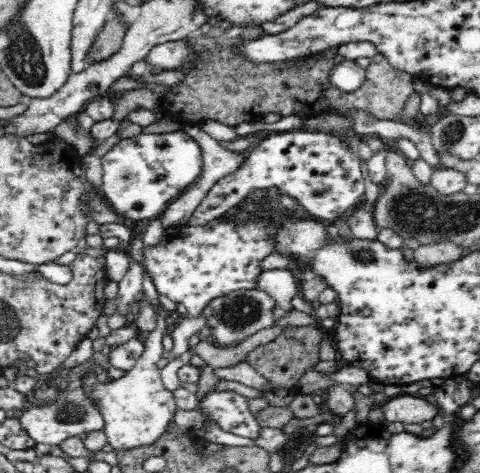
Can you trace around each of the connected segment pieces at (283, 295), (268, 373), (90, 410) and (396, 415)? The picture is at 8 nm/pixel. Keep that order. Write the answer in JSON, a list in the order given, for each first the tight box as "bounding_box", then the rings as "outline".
[{"bounding_box":[255,269,299,314],"outline":[[[274,269],[262,271],[255,278],[255,288],[268,292],[278,302],[281,311],[286,314],[295,310],[291,298],[299,294],[299,282],[290,269]]]},{"bounding_box":[246,326,326,388],"outline":[[[298,326],[280,335],[276,340],[257,346],[249,352],[246,362],[272,383],[272,388],[291,388],[306,371],[319,361],[319,350],[326,331],[316,326]]]},{"bounding_box":[18,383,104,445],"outline":[[[79,383],[68,385],[66,390],[52,402],[44,403],[40,407],[36,406],[32,410],[26,410],[18,419],[36,445],[58,445],[60,442],[66,440],[66,438],[78,436],[83,432],[103,430],[104,428],[101,414],[95,408],[95,404],[91,401],[91,398],[87,398],[87,394],[81,390]]]},{"bounding_box":[381,393,441,425],"outline":[[[402,393],[383,402],[381,408],[385,423],[399,422],[402,425],[421,425],[426,420],[436,418],[436,414],[441,414],[436,406],[428,404],[421,396]]]}]

